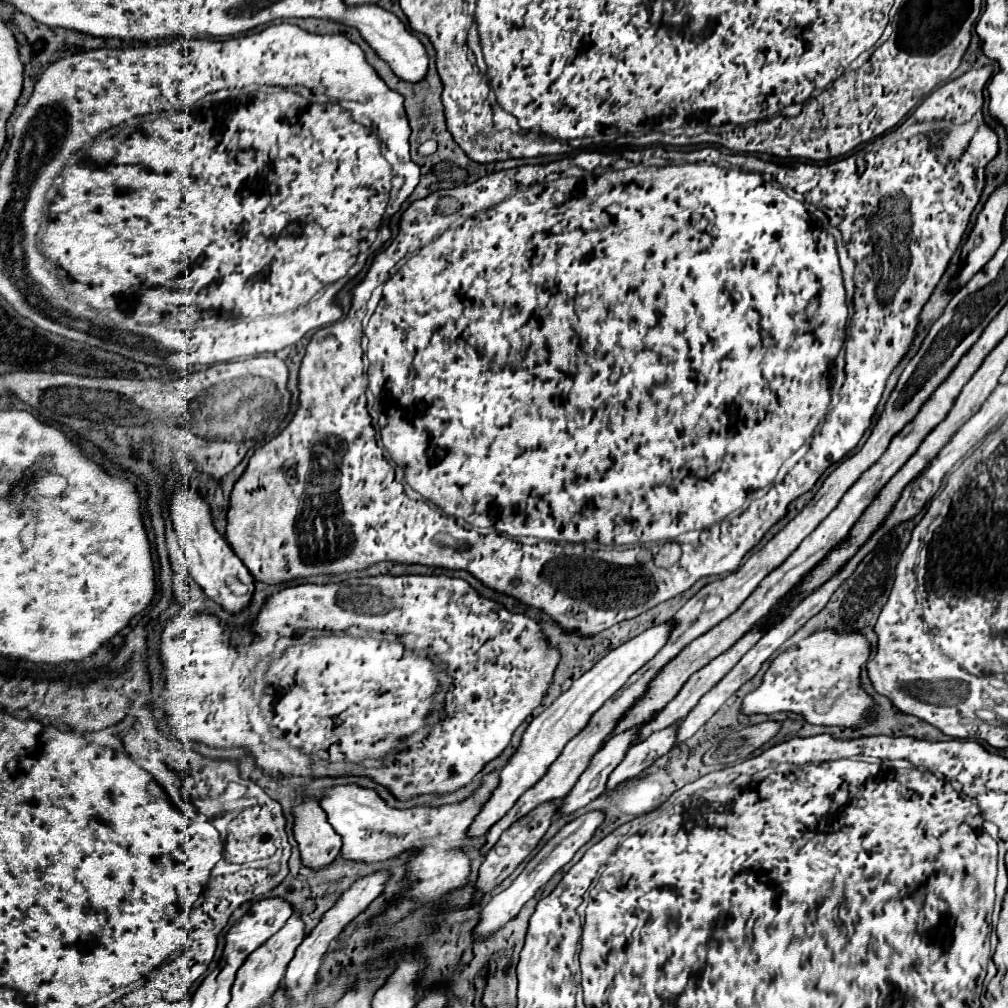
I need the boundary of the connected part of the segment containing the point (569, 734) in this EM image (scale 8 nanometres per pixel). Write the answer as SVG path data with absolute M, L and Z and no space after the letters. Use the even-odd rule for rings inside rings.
M668 620L664 624L652 626L648 630L644 630L642 634L634 636L632 640L620 644L616 650L608 652L600 662L596 662L588 672L584 672L578 680L572 682L570 690L566 690L562 696L558 696L540 716L536 716L526 732L522 734L520 746L516 748L516 752L512 754L512 758L508 760L508 764L500 770L500 782L496 786L496 790L492 790L490 798L484 802L482 810L478 812L478 816L474 818L474 822L468 828L468 836L470 838L480 838L484 836L514 804L516 800L528 790L532 788L550 768L550 764L560 756L562 748L566 746L566 742L570 738L574 738L590 720L590 716L616 692L620 690L620 686L624 686L624 682L636 672L640 670L640 666L644 666L648 660L652 660L658 650L664 646L664 642L668 642L668 634L672 632L674 620Z

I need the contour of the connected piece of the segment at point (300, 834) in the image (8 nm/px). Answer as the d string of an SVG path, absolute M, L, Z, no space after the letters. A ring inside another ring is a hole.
M304 798L298 802L298 806L294 808L294 838L300 846L300 856L304 866L312 868L312 870L320 870L324 866L328 866L330 862L334 862L334 858L338 858L340 854L340 836L334 832L334 828L328 824L324 810L320 808L320 804L314 798Z

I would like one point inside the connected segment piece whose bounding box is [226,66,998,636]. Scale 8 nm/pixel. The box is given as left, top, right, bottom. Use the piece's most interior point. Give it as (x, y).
(594, 386)

